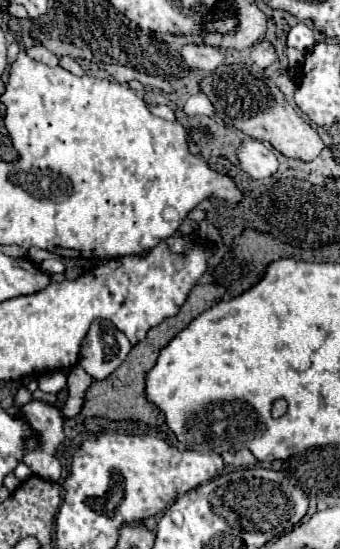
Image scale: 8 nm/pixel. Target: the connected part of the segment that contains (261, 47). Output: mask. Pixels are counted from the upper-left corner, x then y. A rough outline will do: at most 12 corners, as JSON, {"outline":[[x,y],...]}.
{"outline":[[270,42],[252,48],[252,62],[268,68],[276,62]]}

